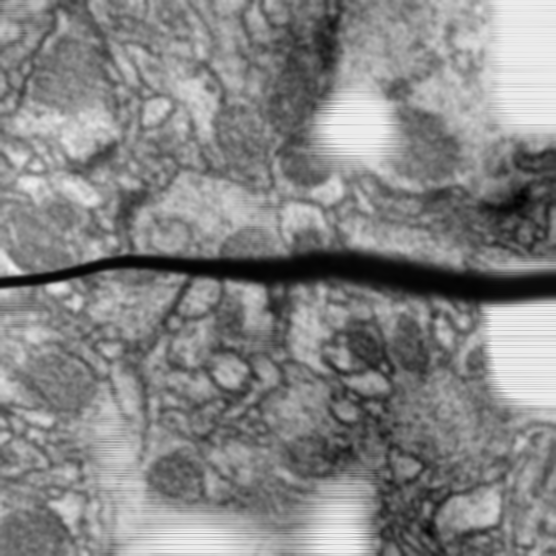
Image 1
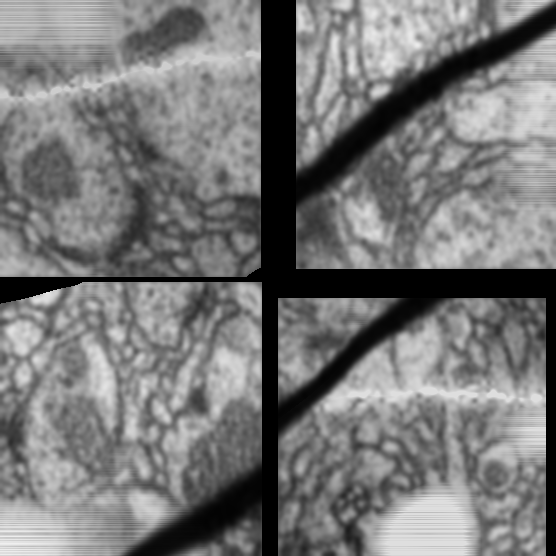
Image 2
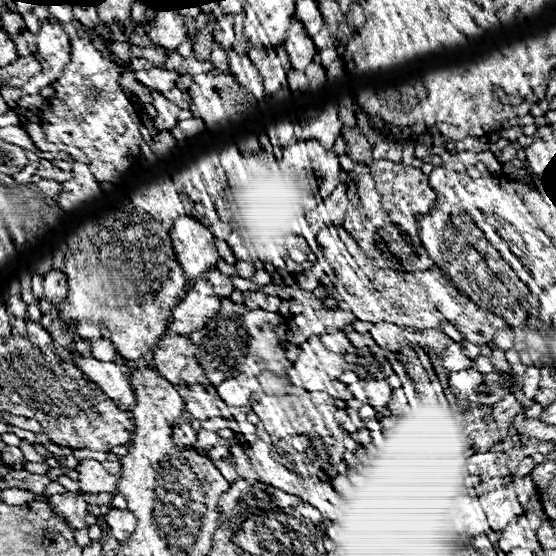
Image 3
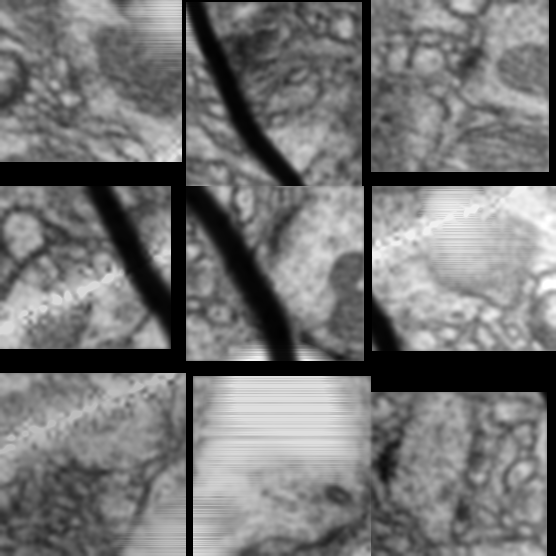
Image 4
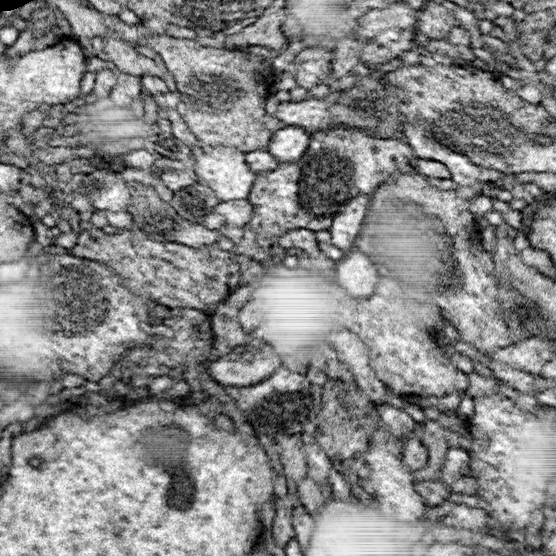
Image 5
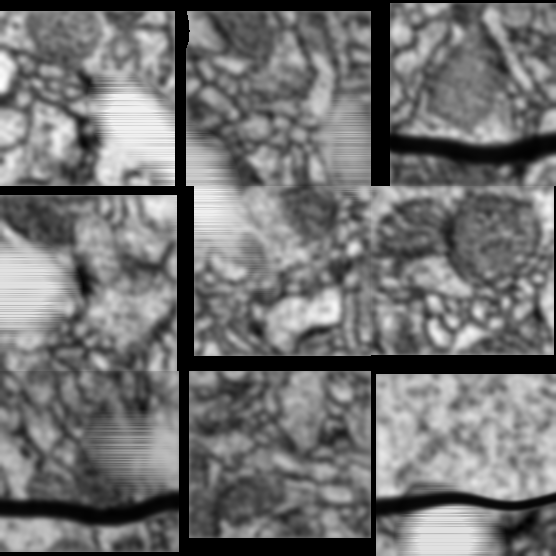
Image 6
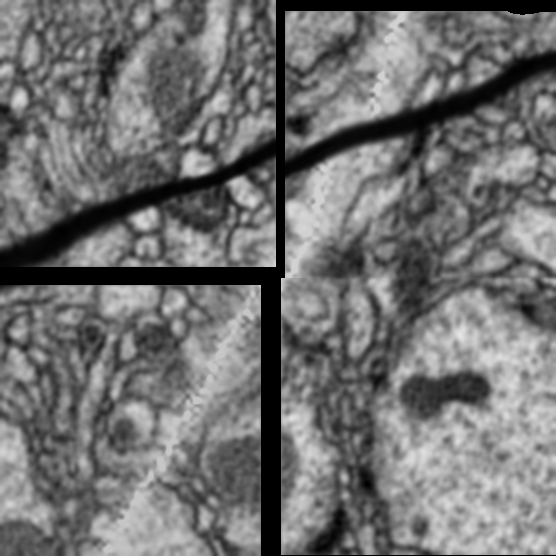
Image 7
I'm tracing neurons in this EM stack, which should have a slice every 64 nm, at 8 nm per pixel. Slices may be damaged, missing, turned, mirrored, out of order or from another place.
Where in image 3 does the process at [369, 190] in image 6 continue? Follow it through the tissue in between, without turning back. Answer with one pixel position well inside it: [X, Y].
[546, 397]

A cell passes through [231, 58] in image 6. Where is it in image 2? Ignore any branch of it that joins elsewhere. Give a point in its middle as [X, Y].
[23, 377]

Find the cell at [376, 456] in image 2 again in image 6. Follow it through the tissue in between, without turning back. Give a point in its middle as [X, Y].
[232, 272]

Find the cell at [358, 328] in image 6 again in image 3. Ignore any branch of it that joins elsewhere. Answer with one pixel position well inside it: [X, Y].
[552, 534]

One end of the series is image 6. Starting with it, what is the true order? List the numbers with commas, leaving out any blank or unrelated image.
6, 1, 3, 4, 5, 7, 2

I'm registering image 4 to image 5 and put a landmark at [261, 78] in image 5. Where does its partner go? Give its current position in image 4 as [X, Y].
[478, 73]

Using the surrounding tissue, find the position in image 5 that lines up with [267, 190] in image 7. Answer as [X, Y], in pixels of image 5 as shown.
[352, 252]

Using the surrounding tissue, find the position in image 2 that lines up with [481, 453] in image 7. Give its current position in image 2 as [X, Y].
[243, 76]

